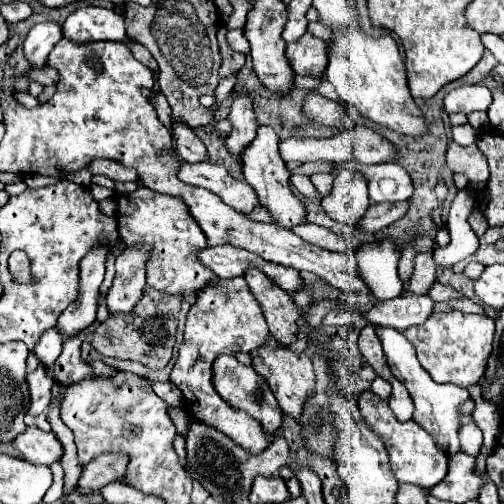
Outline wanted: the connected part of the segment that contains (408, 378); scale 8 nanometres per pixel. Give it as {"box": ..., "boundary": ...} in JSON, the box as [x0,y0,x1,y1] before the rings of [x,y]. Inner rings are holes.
{"box":[374,326,470,454],"boundary":[[[374,326],[376,334],[382,342],[384,348],[384,356],[388,360],[388,366],[392,370],[392,374],[408,388],[412,400],[414,400],[414,420],[424,426],[424,430],[428,430],[428,434],[432,434],[432,438],[436,438],[436,442],[440,442],[440,448],[446,450],[448,454],[456,454],[460,452],[460,442],[458,442],[458,428],[460,428],[460,410],[458,406],[470,398],[468,390],[456,384],[438,384],[430,378],[430,374],[420,366],[414,346],[408,342],[408,338],[400,332],[394,330],[392,326]]]}

